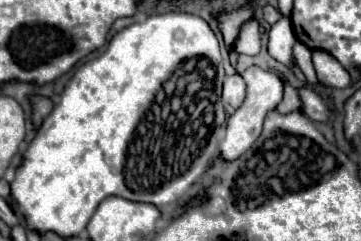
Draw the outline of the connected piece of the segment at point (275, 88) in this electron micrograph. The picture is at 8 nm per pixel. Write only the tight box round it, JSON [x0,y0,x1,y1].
[219,66,285,160]

